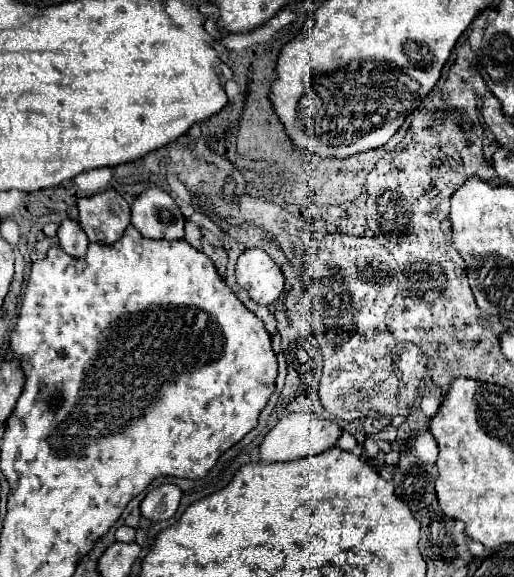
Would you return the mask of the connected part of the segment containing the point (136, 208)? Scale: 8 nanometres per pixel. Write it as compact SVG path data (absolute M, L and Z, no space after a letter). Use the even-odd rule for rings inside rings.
M147 188L131 206L131 224L153 240L183 238L185 218L175 200L161 188Z

